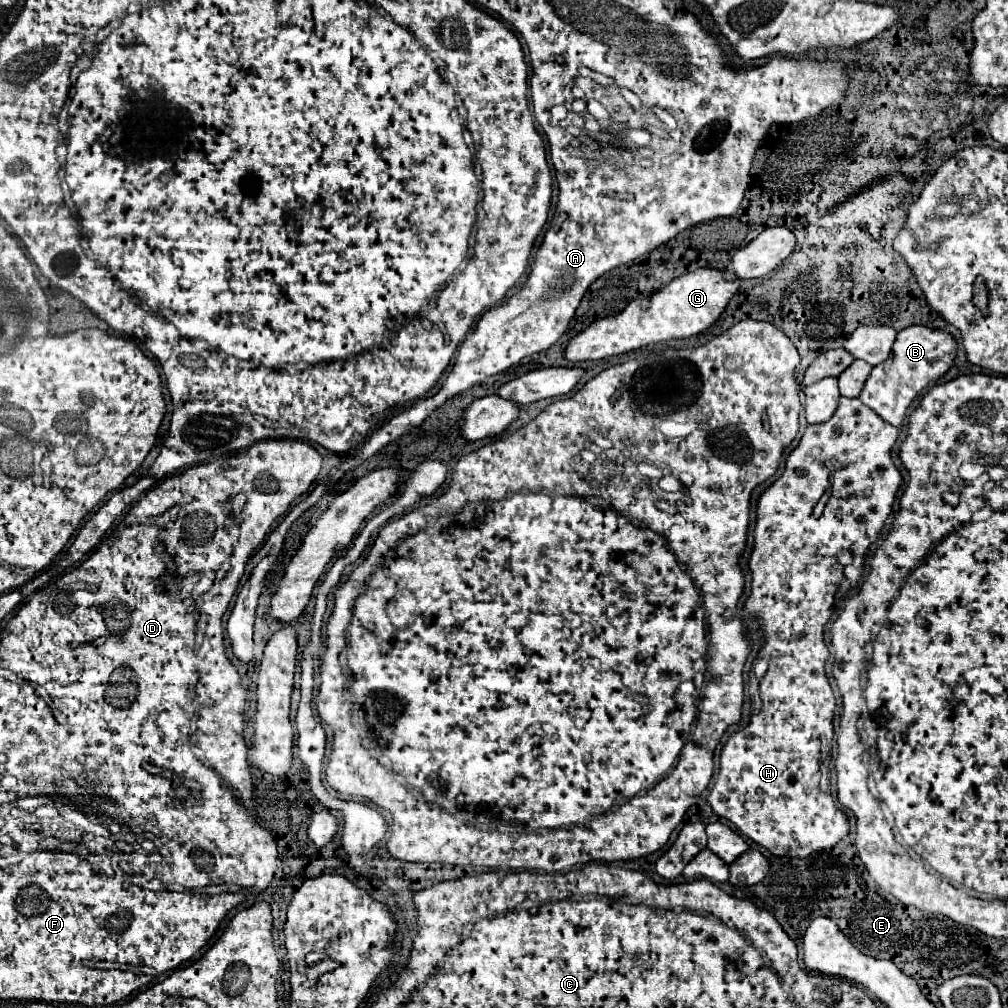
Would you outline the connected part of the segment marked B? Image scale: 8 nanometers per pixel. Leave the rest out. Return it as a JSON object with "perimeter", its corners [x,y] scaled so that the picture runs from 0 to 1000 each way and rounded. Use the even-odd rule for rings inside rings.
{"perimeter":[[[906,322],[902,326],[896,326],[890,330],[890,338],[884,346],[882,356],[864,366],[864,372],[858,378],[858,384],[852,396],[860,404],[864,404],[876,418],[888,424],[894,424],[898,408],[902,406],[902,400],[924,378],[930,378],[943,364],[947,348],[949,348],[947,336],[939,328],[924,326],[916,322]]]}

